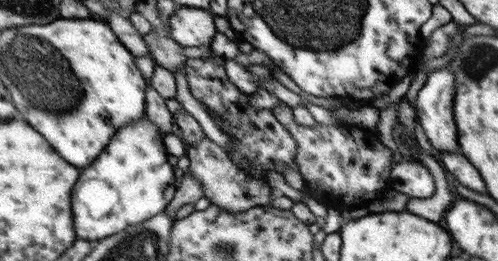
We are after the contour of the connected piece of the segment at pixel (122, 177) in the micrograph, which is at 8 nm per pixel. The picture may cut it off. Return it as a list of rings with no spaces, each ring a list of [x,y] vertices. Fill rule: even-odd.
[[[138,118],[132,124],[118,129],[96,162],[82,172],[72,192],[74,232],[80,240],[96,242],[118,234],[127,226],[156,217],[168,206],[177,189],[174,179],[176,168],[168,162],[169,154],[162,144],[162,137],[164,134],[158,130],[158,124]],[[98,182],[108,188],[94,186]]]

